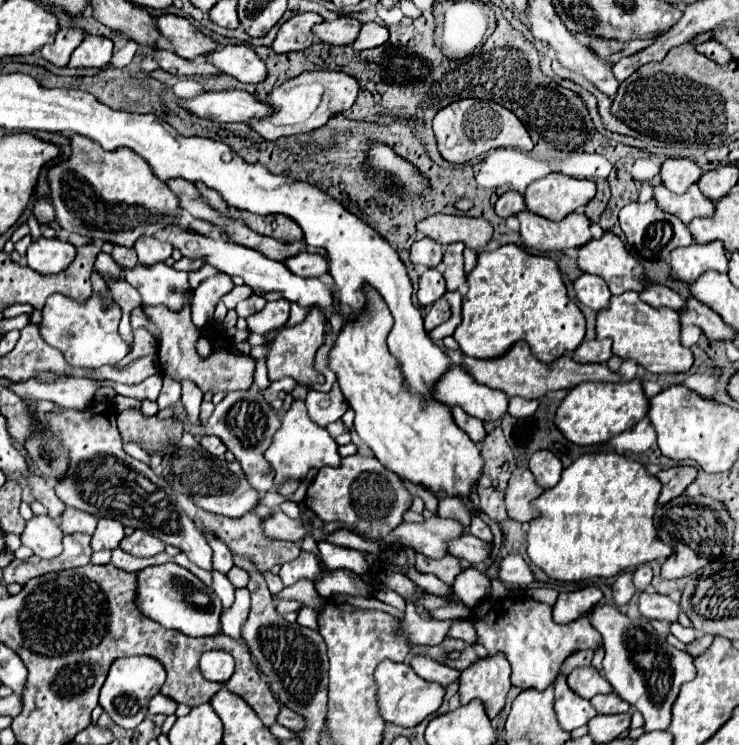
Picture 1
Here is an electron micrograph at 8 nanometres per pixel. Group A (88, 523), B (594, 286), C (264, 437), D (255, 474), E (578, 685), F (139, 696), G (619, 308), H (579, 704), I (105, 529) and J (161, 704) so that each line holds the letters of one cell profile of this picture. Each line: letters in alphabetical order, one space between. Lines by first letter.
A
B
C D
E
F
G
H
I
J

